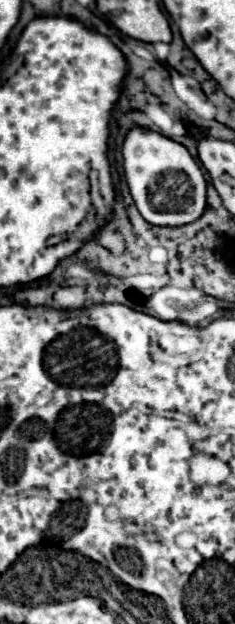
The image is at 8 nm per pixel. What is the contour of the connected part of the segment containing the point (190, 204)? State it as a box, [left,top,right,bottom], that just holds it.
[122,126,206,226]

